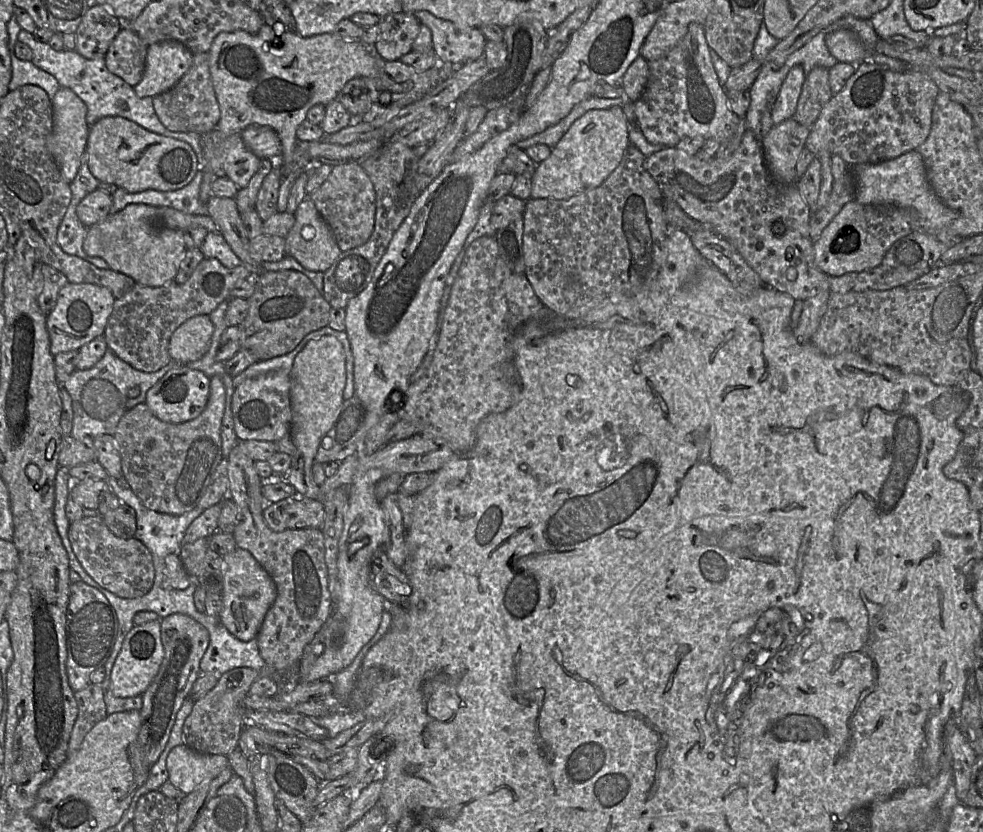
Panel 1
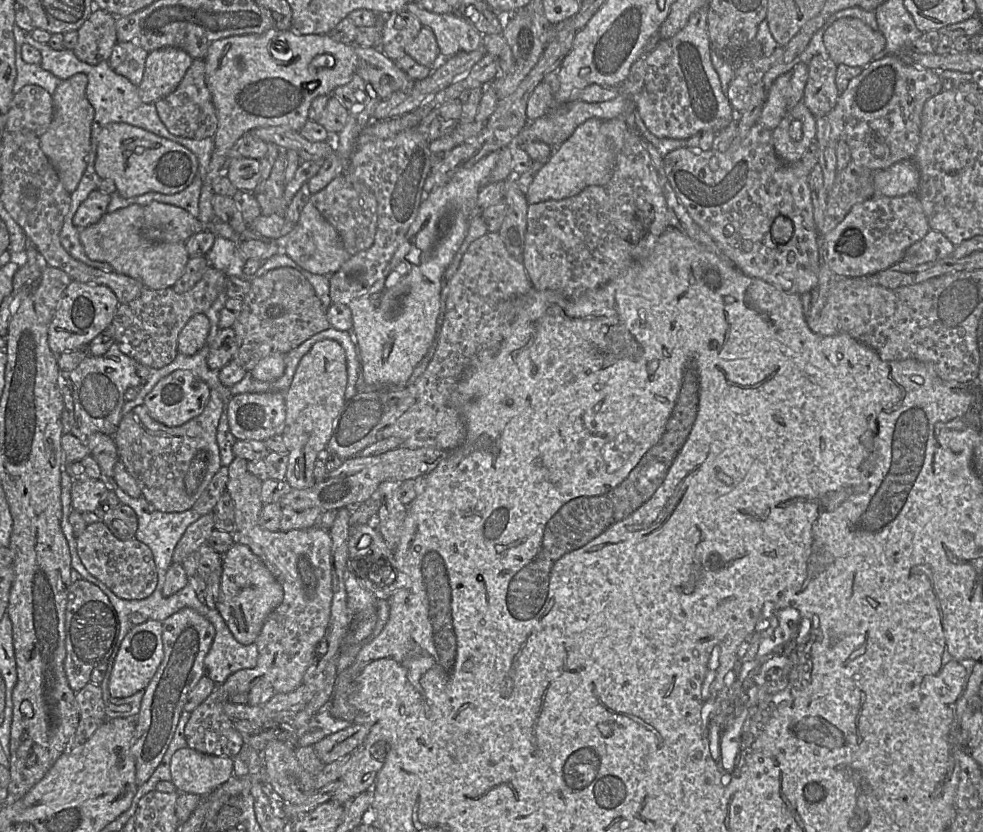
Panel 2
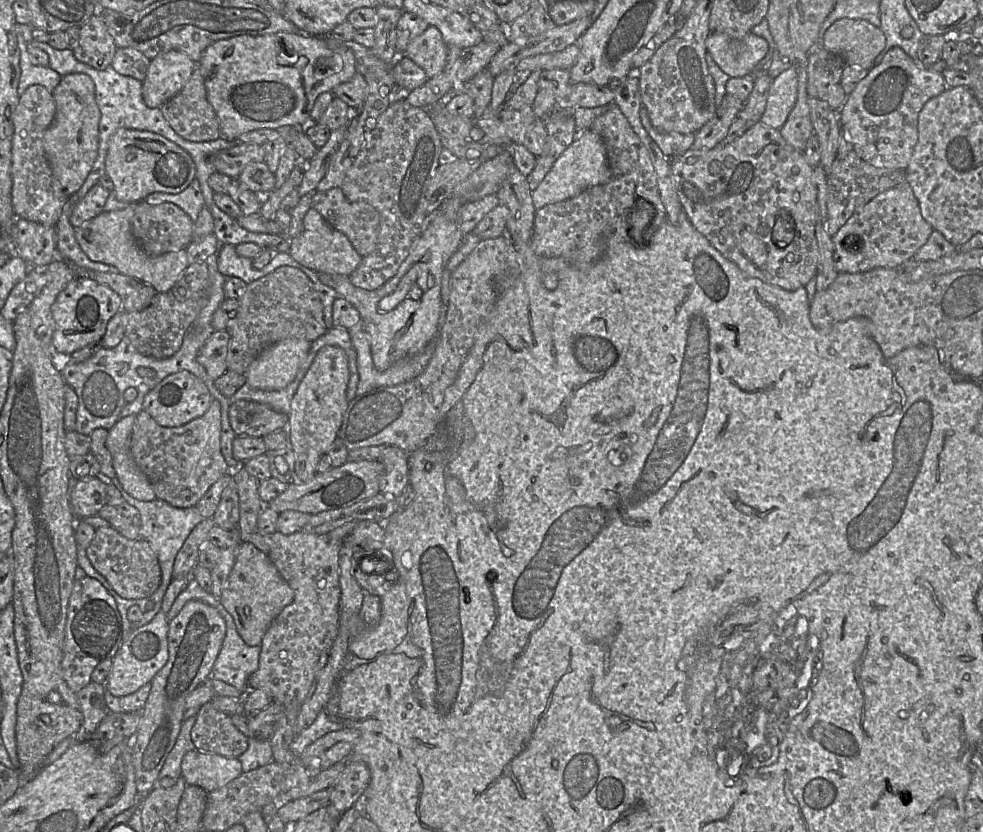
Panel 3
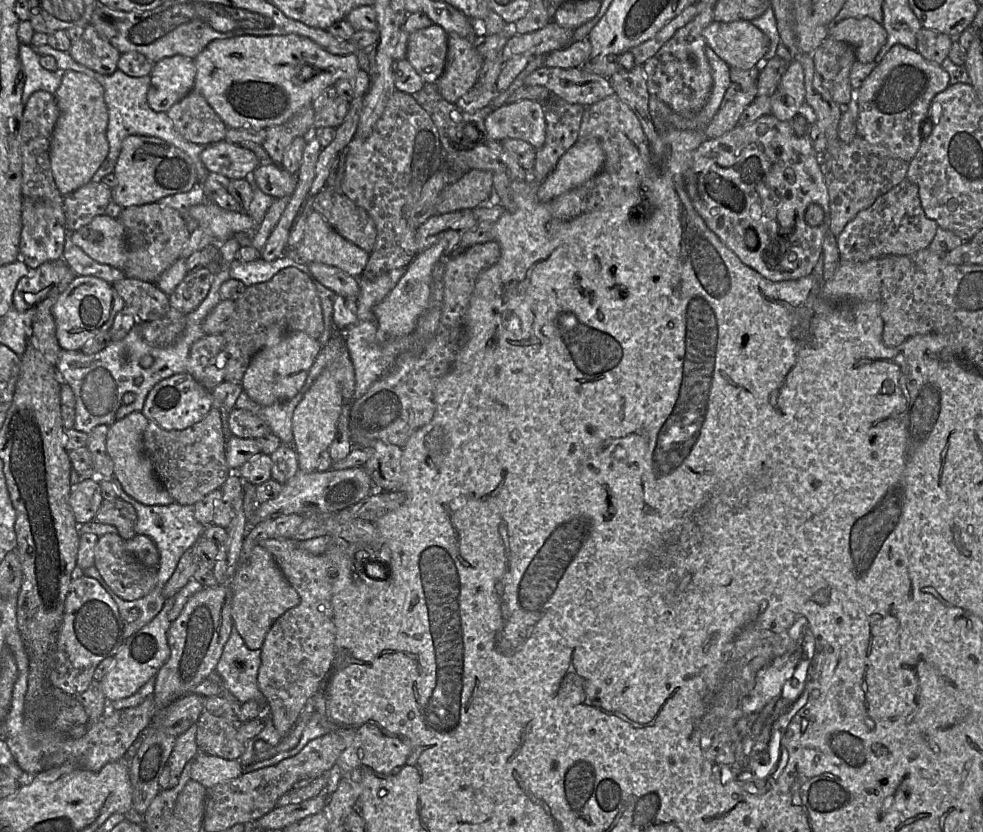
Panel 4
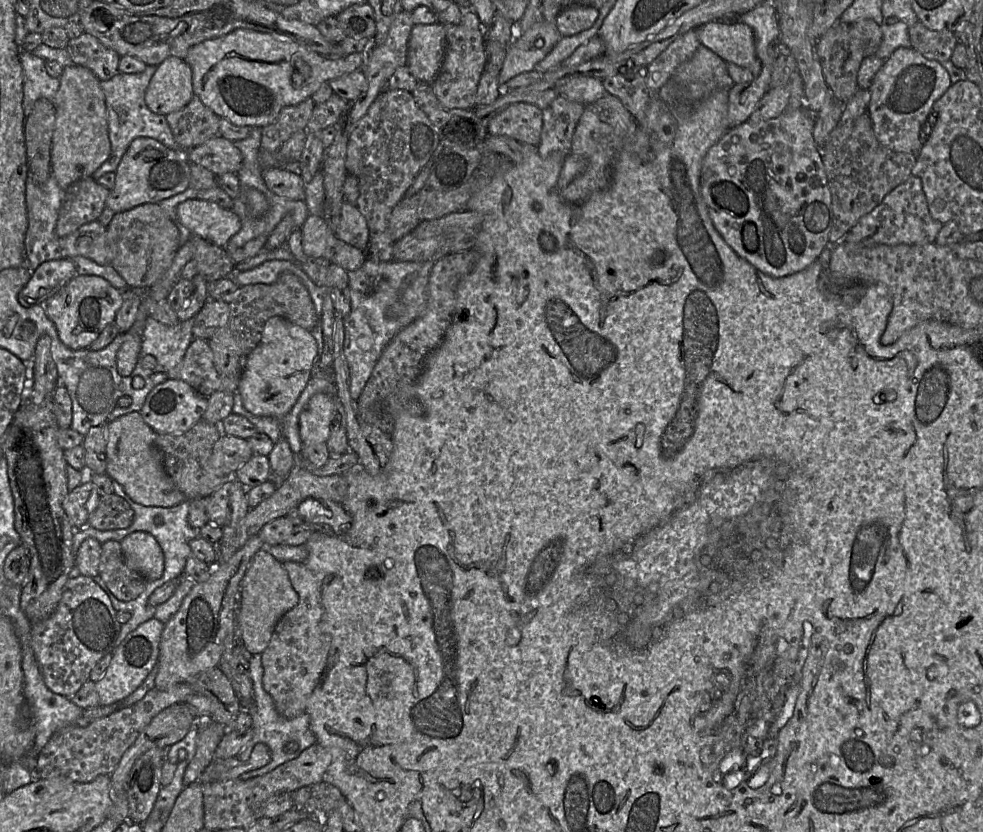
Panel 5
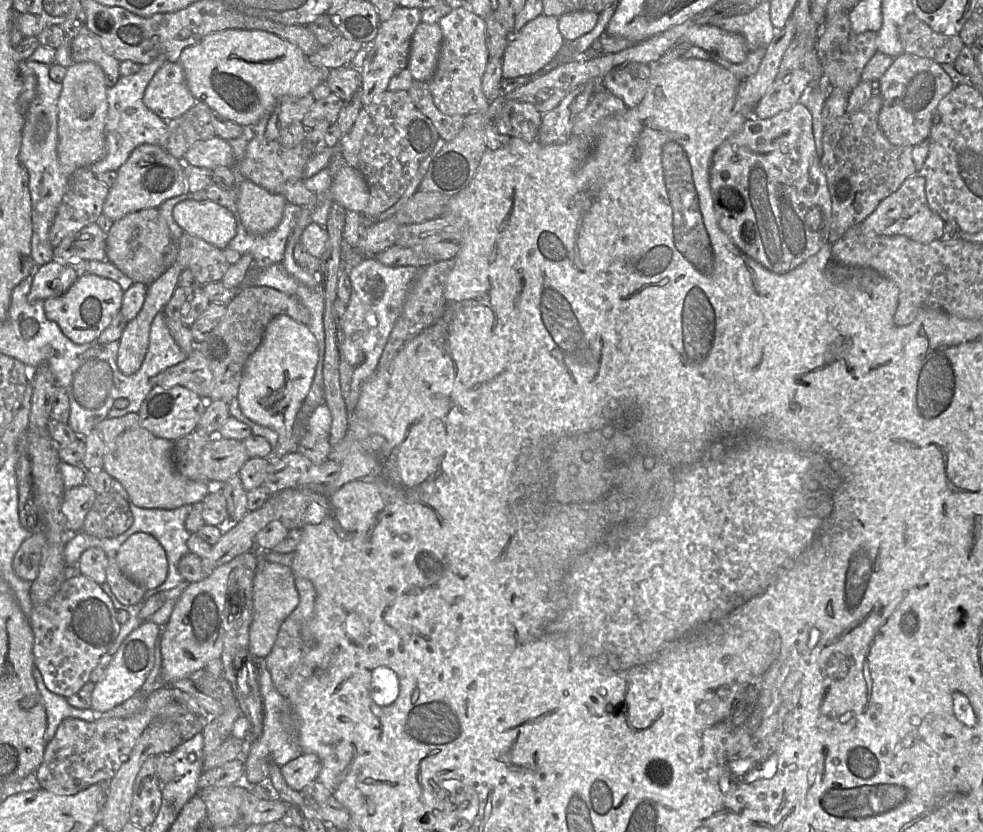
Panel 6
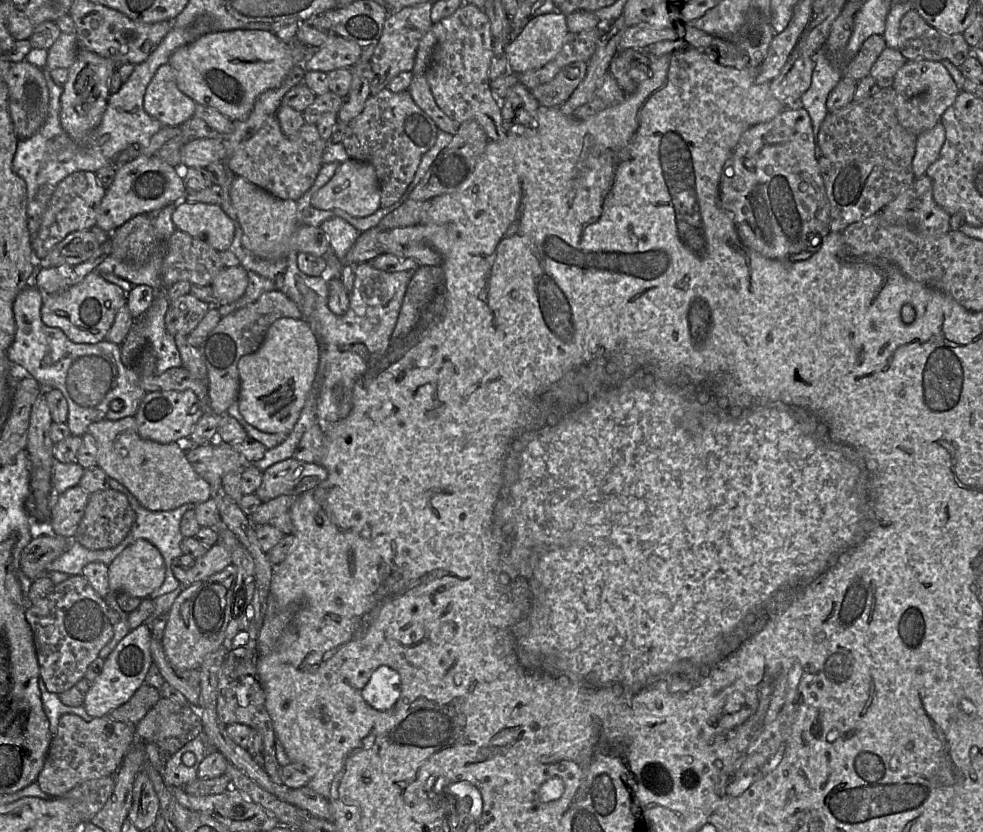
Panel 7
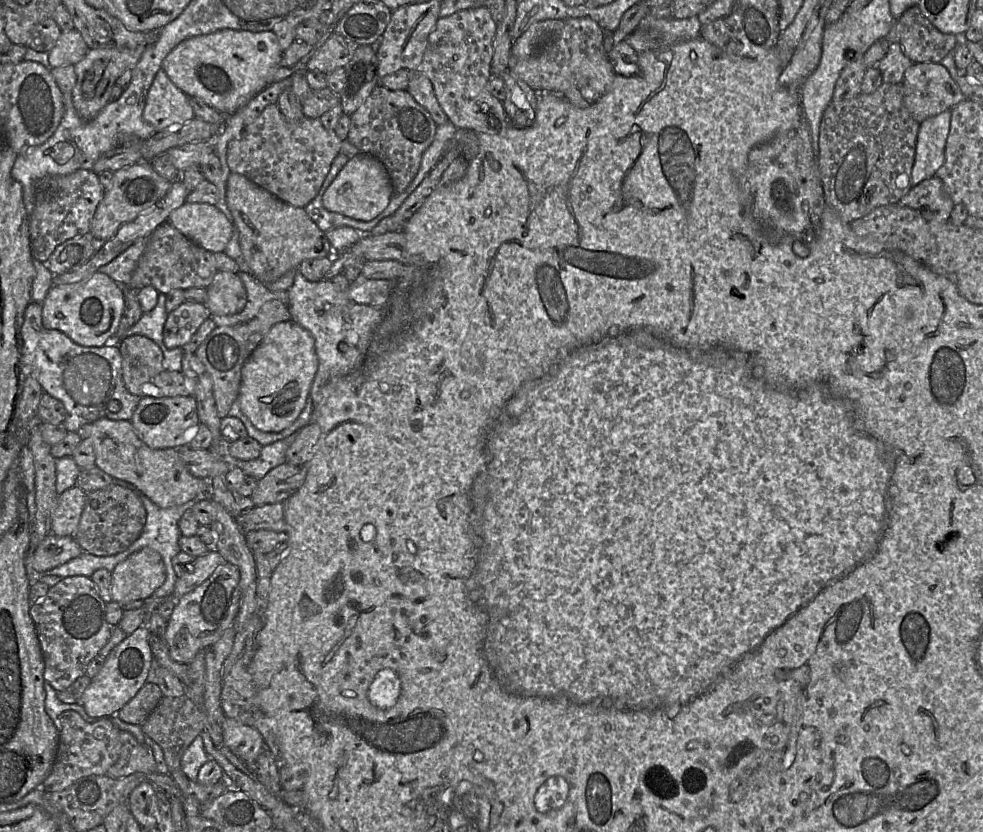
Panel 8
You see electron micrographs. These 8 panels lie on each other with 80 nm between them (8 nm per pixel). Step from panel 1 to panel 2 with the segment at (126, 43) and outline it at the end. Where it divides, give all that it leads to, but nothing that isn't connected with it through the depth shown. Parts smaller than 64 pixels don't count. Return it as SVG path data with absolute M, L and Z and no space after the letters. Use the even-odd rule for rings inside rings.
M117 42L108 59L111 69L138 86L143 78L148 52L135 42Z

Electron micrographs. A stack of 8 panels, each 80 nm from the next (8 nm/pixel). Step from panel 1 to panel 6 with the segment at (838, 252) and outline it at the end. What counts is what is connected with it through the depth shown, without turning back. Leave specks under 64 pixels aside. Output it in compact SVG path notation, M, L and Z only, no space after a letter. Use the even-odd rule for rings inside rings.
M917 174L907 178L896 192L882 200L876 210L859 224L863 232L867 235L903 235L924 244L941 239L946 222L929 208L925 184L925 178Z

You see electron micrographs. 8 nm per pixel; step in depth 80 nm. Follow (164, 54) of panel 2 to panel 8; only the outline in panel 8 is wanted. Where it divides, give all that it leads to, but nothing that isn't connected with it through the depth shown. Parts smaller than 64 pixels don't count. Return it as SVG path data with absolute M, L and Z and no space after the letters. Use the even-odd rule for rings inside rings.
M160 68L149 88L143 119L159 132L181 126L194 117L187 95Z

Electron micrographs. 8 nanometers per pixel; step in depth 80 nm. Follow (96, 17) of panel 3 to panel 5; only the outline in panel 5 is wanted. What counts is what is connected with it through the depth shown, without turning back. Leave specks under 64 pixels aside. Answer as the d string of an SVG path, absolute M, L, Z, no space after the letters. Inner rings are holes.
M83 32L79 37L69 39L65 48L74 64L88 68L98 77L100 81L109 80L119 72L118 66L120 55L116 51L104 46L91 34Z

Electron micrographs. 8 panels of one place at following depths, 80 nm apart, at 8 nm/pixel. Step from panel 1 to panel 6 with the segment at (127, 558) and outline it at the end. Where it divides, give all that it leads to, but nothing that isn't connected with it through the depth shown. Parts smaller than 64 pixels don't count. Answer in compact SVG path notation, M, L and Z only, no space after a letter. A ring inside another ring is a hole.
M108 557L106 583L116 599L123 605L135 605L141 601L146 590L126 577L118 567L116 557Z

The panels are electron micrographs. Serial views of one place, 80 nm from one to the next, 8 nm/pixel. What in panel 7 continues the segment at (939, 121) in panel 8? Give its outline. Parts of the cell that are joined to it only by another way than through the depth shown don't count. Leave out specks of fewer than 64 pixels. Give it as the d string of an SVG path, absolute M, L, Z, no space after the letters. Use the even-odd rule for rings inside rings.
M941 122L918 135L912 161L915 178L925 175L927 168L939 158L944 142L945 128Z

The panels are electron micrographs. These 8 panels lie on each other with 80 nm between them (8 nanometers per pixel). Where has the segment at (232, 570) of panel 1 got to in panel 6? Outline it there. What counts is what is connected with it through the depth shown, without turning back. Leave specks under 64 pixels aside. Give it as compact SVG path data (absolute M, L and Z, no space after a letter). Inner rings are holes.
M258 558L253 580L253 619L249 628L249 650L257 658L265 659L270 653L284 620L299 603L299 595L291 568Z

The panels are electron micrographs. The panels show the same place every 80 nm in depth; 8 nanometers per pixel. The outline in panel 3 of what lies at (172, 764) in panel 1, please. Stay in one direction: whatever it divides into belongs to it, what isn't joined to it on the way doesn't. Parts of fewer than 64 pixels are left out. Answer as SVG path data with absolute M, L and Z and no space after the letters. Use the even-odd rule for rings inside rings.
M196 749L187 752L181 763L181 777L187 785L212 792L243 773L237 758L204 753Z

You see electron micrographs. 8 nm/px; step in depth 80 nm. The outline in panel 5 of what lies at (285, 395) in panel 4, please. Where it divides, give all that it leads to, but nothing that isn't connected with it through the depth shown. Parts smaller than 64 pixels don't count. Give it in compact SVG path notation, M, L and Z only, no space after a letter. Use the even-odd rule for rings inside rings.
M281 316L269 318L259 344L248 356L238 384L237 391L245 409L257 416L284 417L313 375L317 355L317 342L311 331Z

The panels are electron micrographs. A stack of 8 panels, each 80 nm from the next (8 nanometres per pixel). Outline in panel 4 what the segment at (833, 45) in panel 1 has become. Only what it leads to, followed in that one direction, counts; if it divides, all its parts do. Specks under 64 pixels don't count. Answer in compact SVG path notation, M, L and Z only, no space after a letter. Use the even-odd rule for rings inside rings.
M870 17L847 18L829 29L828 37L850 44L861 63L870 63L887 40L887 32Z

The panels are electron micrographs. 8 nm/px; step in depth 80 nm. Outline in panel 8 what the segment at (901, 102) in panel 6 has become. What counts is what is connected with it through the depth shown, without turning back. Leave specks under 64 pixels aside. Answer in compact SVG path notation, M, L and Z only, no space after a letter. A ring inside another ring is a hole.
M914 63L905 71L902 87L903 103L912 118L919 123L952 109L966 98L957 82L941 63Z

